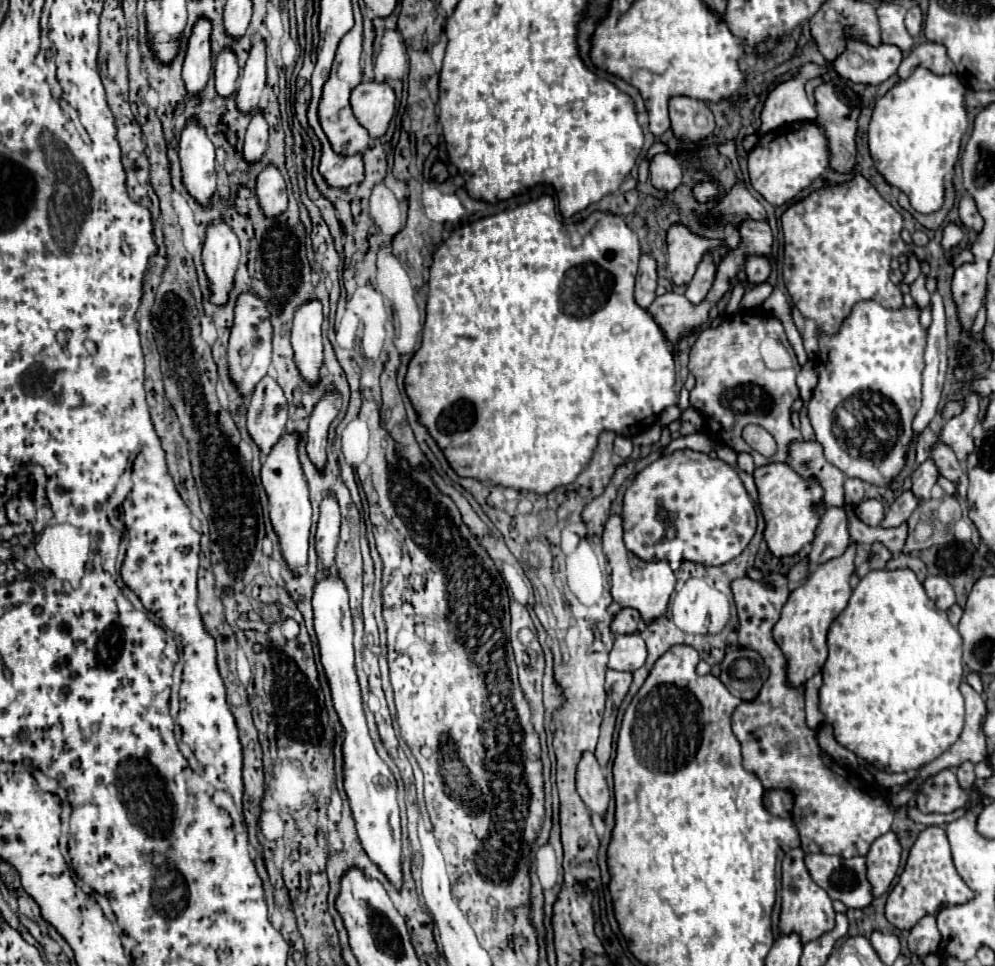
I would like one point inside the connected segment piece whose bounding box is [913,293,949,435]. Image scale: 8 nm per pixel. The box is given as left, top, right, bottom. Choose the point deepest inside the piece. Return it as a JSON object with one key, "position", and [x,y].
{"position":[936,353]}

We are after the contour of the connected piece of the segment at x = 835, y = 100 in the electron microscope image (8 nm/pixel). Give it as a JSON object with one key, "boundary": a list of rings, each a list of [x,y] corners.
{"boundary":[[[821,83],[815,89],[815,109],[819,125],[827,137],[831,153],[831,169],[839,173],[851,173],[855,167],[855,133],[859,109],[851,109],[843,103],[831,83]]]}

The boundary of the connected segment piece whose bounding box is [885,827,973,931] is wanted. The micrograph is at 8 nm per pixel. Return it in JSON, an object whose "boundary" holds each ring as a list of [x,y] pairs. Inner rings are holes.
{"boundary":[[[927,827],[919,833],[915,845],[911,847],[905,871],[899,877],[899,883],[891,889],[885,903],[885,917],[899,931],[909,931],[923,915],[937,913],[941,905],[961,905],[971,901],[973,891],[959,877],[953,859],[947,835],[941,827]]]}

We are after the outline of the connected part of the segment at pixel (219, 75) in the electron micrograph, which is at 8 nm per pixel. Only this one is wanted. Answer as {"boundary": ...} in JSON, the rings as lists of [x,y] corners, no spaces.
{"boundary":[[[223,51],[215,59],[215,91],[219,97],[227,99],[237,91],[237,77],[239,77],[239,65],[233,51]]]}

